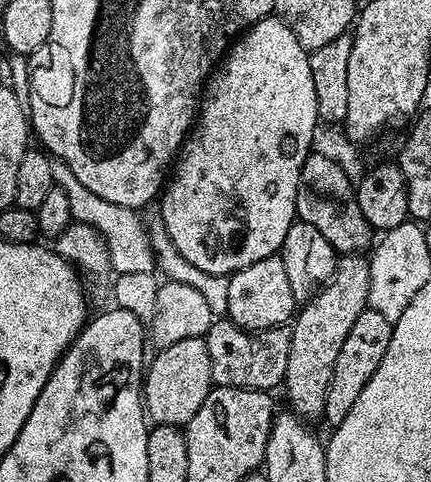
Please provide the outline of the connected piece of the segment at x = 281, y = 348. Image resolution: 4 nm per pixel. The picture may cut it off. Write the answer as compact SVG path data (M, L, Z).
M230 319L222 320L212 320L205 338L209 347L209 371L212 382L221 387L264 391L275 391L278 385L280 388L287 379L290 328L243 329L239 325L234 325Z

